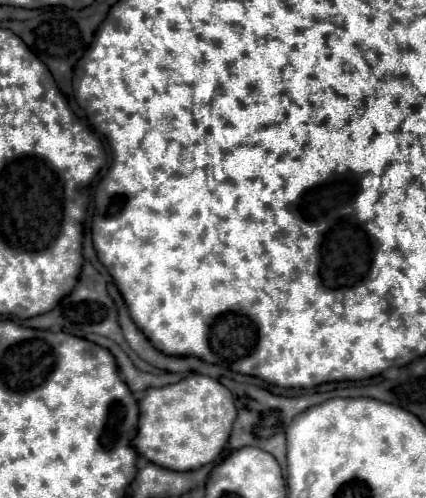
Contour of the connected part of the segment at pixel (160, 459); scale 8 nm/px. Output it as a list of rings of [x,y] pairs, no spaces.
[[[192,373],[166,387],[150,387],[140,401],[138,435],[132,445],[152,463],[172,471],[194,471],[212,463],[224,449],[236,407],[232,393],[216,379]]]

